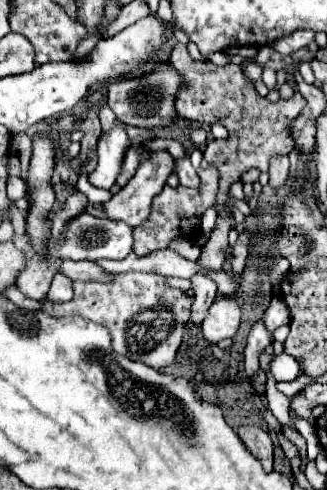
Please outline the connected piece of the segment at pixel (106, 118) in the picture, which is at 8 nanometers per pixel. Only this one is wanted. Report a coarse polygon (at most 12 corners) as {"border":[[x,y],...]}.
{"border":[[108,105],[100,107],[100,123],[106,129],[116,125],[116,117]]}

